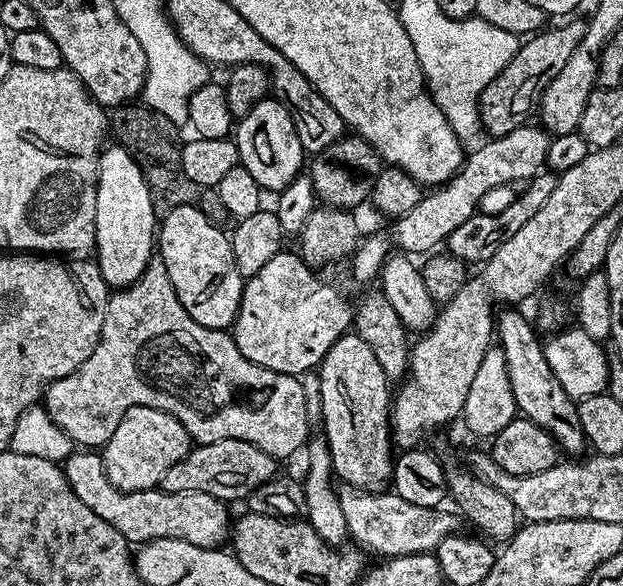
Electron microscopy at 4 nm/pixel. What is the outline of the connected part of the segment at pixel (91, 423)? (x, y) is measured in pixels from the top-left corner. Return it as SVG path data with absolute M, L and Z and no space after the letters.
M157 255L153 256L147 263L143 275L139 275L137 282L129 286L128 289L116 290L110 296L107 311L103 315L100 338L97 340L91 355L71 375L53 381L43 394L43 408L47 411L47 415L51 415L55 427L59 427L65 432L70 441L77 447L81 447L81 445L103 447L107 443L107 439L111 439L111 435L115 435L115 427L119 427L119 419L123 419L123 415L127 415L127 411L131 411L133 406L155 407L174 415L183 424L183 427L187 428L190 438L196 444L210 445L212 442L218 442L219 439L227 438L243 439L244 442L251 442L260 450L267 451L279 461L283 461L285 457L291 456L299 449L301 451L311 437L311 433L309 433L311 414L307 409L307 403L304 401L303 388L301 388L298 378L291 373L271 371L267 367L259 367L255 363L251 363L242 355L237 344L233 342L232 336L226 330L203 327L199 323L195 323L195 319L191 319L191 315L187 315L183 303L179 303L179 295L175 295L175 287L171 287L171 279L167 275L167 267L163 267L160 256Z

